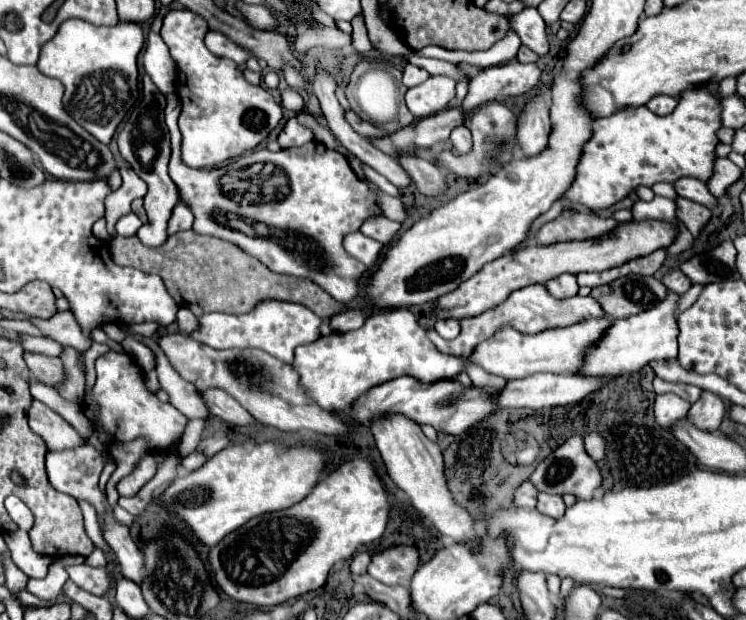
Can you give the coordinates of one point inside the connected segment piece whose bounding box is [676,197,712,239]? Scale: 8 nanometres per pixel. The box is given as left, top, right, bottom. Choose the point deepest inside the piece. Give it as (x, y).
(694, 216)

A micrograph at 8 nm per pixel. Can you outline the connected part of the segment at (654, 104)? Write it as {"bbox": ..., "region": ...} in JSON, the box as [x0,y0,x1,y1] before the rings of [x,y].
{"bbox":[646,95,678,115],"region":[[[656,95],[656,97],[652,97],[652,99],[646,103],[646,107],[648,107],[650,111],[654,111],[656,115],[668,115],[668,113],[672,113],[672,111],[674,111],[676,103],[678,103],[678,99],[676,99],[676,97]]]}

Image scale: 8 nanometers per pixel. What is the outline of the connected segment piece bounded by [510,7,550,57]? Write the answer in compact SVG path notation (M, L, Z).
M526 7L522 12L513 15L510 24L526 47L530 47L540 57L548 53L550 45L546 39L546 25L536 7Z

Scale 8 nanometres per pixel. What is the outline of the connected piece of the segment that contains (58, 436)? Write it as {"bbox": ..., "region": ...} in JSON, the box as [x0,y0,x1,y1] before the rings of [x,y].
{"bbox":[28,399,84,449],"region":[[[34,399],[28,409],[28,425],[46,441],[48,449],[70,449],[84,441],[70,423],[38,399]]]}

